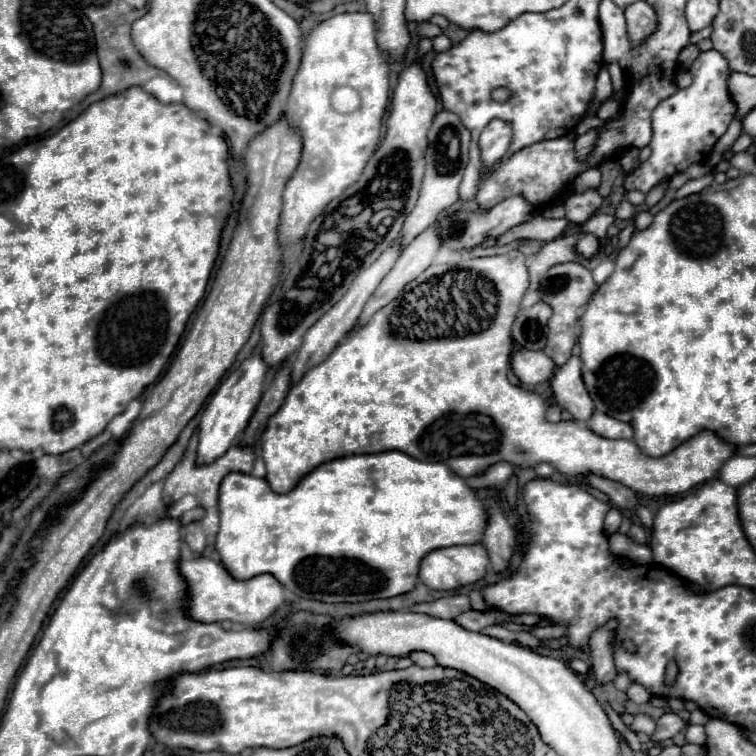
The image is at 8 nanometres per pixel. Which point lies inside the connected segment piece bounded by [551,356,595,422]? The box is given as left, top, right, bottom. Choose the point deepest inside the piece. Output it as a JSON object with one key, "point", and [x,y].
{"point":[568,388]}

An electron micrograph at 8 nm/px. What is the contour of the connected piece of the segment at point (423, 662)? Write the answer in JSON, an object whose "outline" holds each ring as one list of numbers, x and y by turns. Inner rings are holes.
{"outline":[[411,652,409,658,411,658,417,666,421,666,421,668,431,668,431,666,435,666,435,658,433,658,429,652]]}

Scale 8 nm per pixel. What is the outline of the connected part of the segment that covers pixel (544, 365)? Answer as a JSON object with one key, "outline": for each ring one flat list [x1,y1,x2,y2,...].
{"outline":[[519,348,511,358,511,368,523,386,535,388,553,376,555,362,541,350]]}

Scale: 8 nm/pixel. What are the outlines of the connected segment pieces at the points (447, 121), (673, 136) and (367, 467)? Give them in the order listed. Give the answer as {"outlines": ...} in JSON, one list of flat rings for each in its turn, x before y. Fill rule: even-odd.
{"outlines":[[[441,110,435,114,427,140,429,140,429,148,425,154,425,176,421,182,419,200,417,200,417,206,411,210,411,214,405,218,405,224,395,240,395,244,401,246,401,250,407,248,423,230,427,230,431,224,435,224,435,220,439,218,439,214,443,210,447,210,449,206,453,206,459,200,457,188,459,188,463,170,467,166,467,150,469,150,471,134,467,132,467,128,463,128,459,116,455,116,453,112]],[[715,50,701,52,689,72,693,74,693,84,677,90,653,110,653,140,649,144,651,156,625,178,625,190,641,190,647,194,661,180,683,172,695,162,705,162,715,142,725,134,729,122,733,120,737,106,727,90,727,78,731,72,727,72,723,56]],[[399,450,379,452,379,454,359,454,359,456,345,456,331,462,321,464,313,472,309,472,289,494,277,494,269,488,263,478,253,474,239,474,233,472,221,482,219,490,219,514,221,514,221,530,216,535,216,544,221,552,221,562,237,580,247,580,259,574,275,576,289,592,301,598,313,598,321,602,365,602,377,598,393,598,405,592,411,592,417,584,419,564,421,560,437,548,457,546,457,544,479,544,483,540,483,532,487,528,487,504,467,486,467,482,457,476,447,464,443,462,421,462,415,460]]]}

